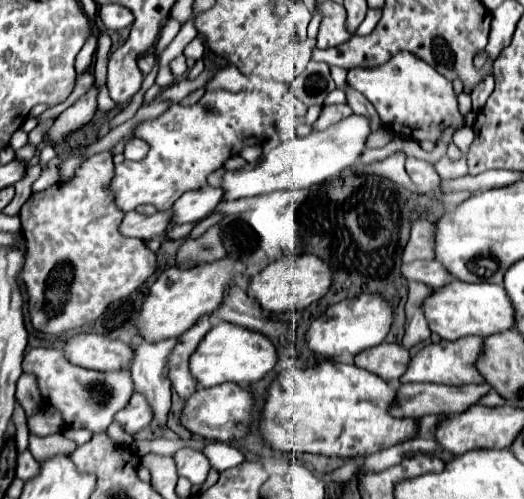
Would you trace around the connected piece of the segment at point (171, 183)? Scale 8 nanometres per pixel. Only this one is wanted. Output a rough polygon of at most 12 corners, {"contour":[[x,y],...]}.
{"contour":[[209,90],[135,136],[115,168],[125,212],[169,210],[275,130],[267,94]]}

